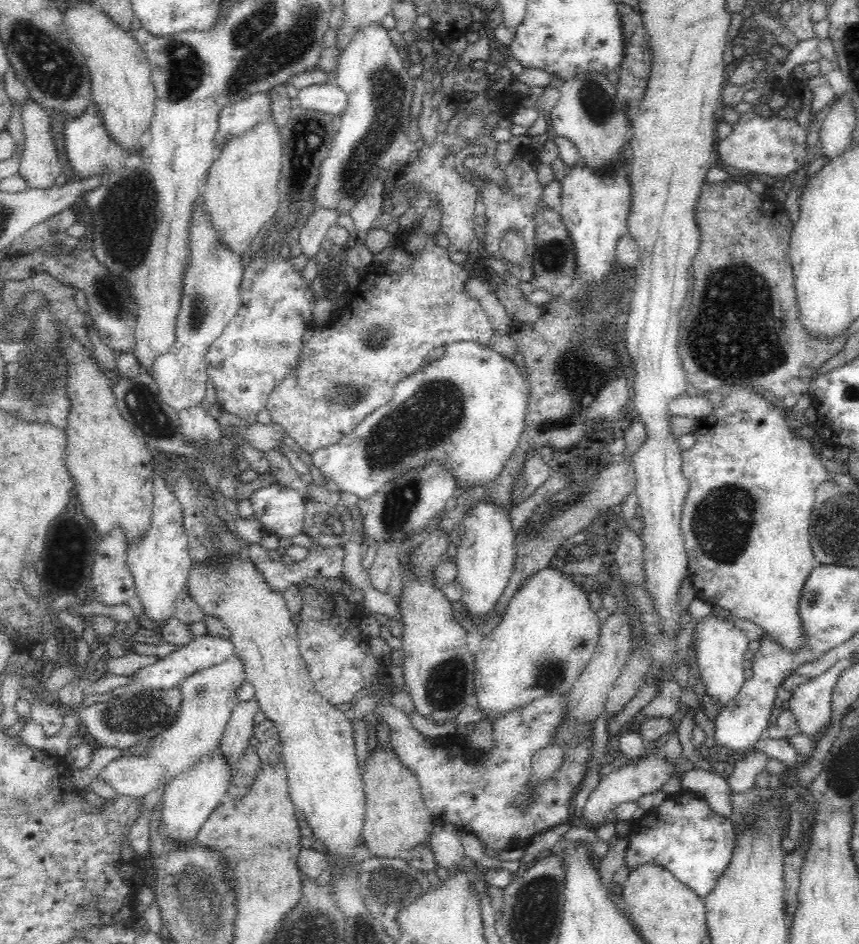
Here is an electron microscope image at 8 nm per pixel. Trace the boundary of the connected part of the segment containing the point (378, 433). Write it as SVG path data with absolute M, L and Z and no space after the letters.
M460 341L444 347L445 353L438 360L426 362L414 374L396 384L392 398L366 416L349 435L312 454L314 465L322 475L338 485L340 492L366 500L402 474L424 468L432 462L441 464L453 476L457 486L464 487L464 492L468 492L472 486L494 484L502 474L525 427L529 385L514 361L506 359L489 345Z

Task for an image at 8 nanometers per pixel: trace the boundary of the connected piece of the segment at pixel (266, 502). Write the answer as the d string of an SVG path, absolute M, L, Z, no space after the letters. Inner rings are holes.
M284 485L266 486L248 498L254 517L268 534L279 539L292 539L304 534L308 499Z

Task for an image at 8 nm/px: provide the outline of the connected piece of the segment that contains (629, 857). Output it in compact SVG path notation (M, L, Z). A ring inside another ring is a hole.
M680 790L668 795L667 801L658 808L641 813L639 819L634 819L629 828L628 838L624 866L629 872L638 865L656 864L670 871L680 883L692 889L698 897L704 898L712 892L718 879L730 864L736 835L730 819L714 813L701 793Z

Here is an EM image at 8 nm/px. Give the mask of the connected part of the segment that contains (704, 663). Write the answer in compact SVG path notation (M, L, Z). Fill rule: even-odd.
M710 613L710 616L697 624L694 641L697 667L693 672L699 674L698 678L704 682L705 694L712 698L720 710L738 696L742 685L747 681L744 671L750 657L748 642L746 635L732 622L718 619L714 614Z

